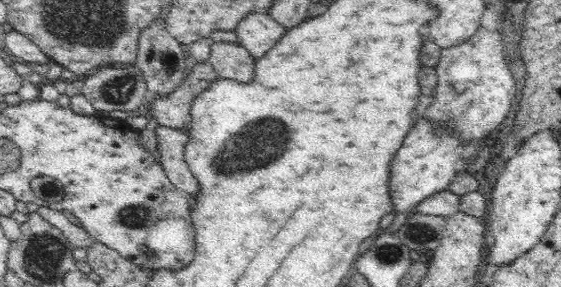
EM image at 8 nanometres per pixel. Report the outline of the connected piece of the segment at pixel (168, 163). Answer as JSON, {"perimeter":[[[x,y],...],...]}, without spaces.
{"perimeter":[[[165,126],[155,127],[158,141],[158,157],[161,167],[171,180],[171,183],[188,194],[197,196],[201,191],[200,183],[189,169],[184,158],[184,151],[189,141],[189,136],[182,129]]]}

